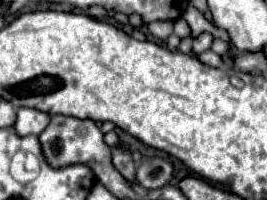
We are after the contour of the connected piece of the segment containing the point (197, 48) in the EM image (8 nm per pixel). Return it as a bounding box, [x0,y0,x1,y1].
[193,33,213,53]

